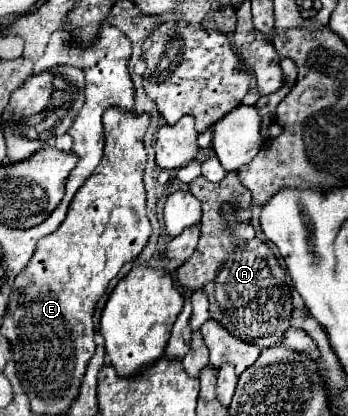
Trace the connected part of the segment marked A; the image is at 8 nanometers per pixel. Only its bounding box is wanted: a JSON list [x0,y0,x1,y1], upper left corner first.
[172,171,292,349]

